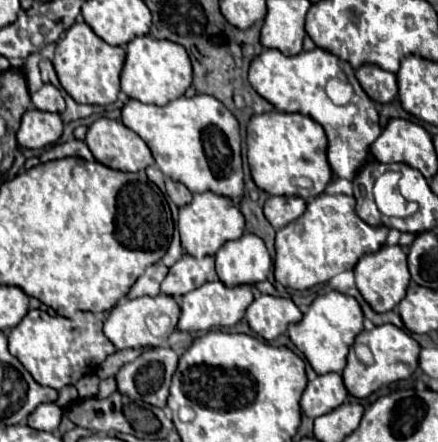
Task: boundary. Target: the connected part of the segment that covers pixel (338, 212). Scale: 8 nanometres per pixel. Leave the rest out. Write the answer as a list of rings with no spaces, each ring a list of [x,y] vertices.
[[[322,193],[308,201],[306,211],[278,229],[275,236],[274,277],[288,289],[308,289],[352,269],[356,261],[386,245],[388,227],[368,225],[354,213],[354,197]]]

